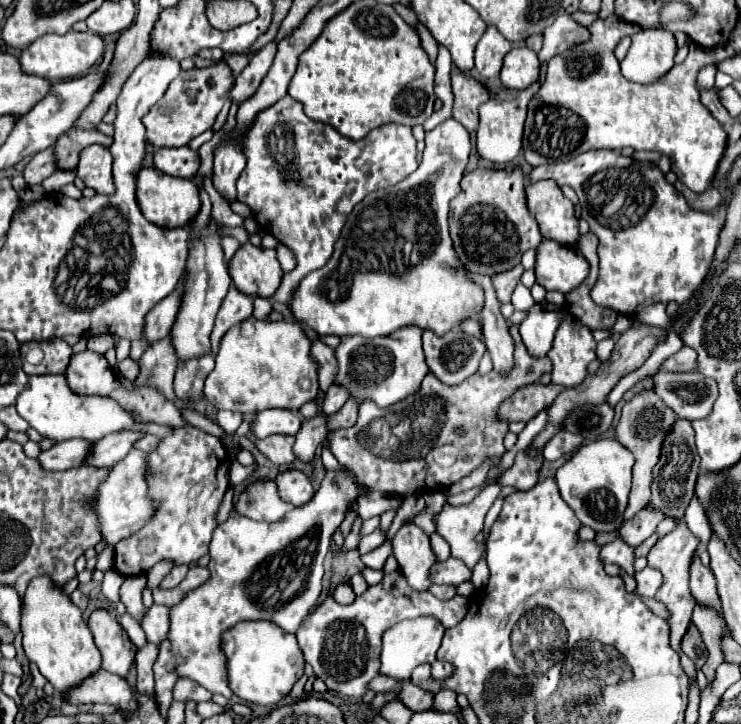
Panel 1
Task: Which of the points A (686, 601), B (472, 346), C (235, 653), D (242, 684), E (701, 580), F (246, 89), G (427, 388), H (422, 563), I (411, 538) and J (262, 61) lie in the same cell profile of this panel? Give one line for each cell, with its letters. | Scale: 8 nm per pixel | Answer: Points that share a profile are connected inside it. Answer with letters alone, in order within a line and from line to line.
A
B
C D
E
F J
G
H I

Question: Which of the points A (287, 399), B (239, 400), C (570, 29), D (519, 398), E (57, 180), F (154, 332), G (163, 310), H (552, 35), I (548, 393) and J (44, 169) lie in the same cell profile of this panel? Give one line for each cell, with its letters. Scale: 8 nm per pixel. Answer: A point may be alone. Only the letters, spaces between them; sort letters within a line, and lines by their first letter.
A B
C H
D I
E
F G
J

